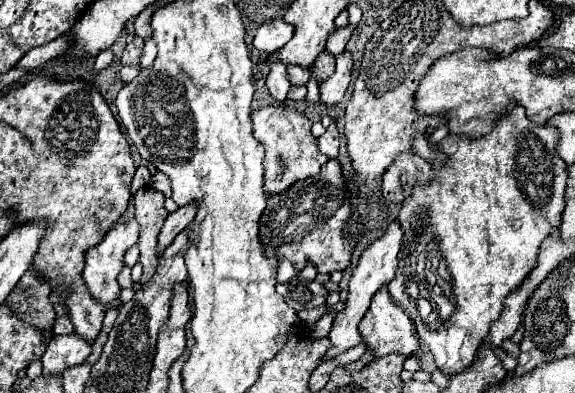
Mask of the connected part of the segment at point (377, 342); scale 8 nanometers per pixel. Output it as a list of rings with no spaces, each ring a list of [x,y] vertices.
[[[386,286],[374,294],[372,304],[360,322],[360,332],[376,356],[386,356],[390,352],[412,356],[418,352],[418,338],[414,336],[412,320],[390,300]]]

